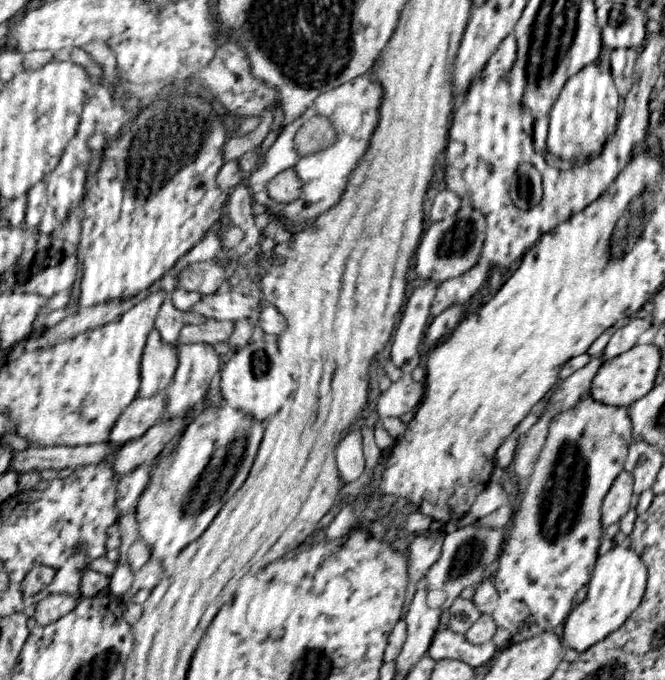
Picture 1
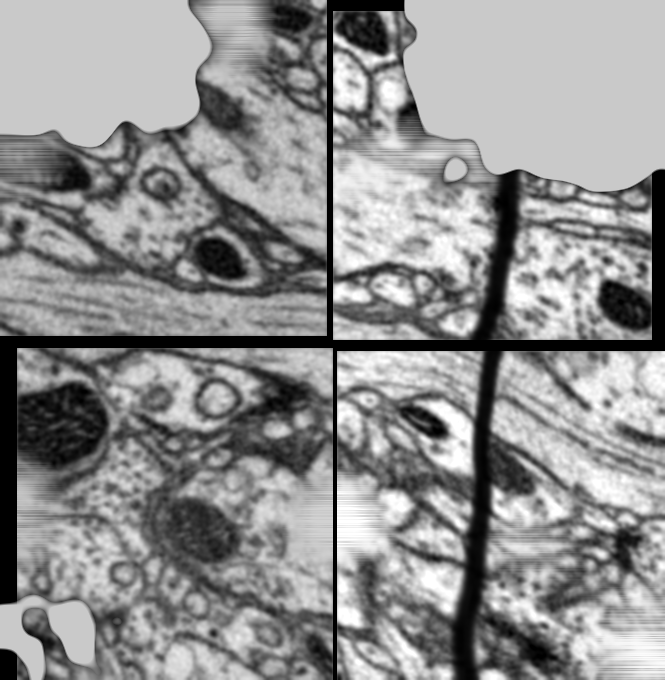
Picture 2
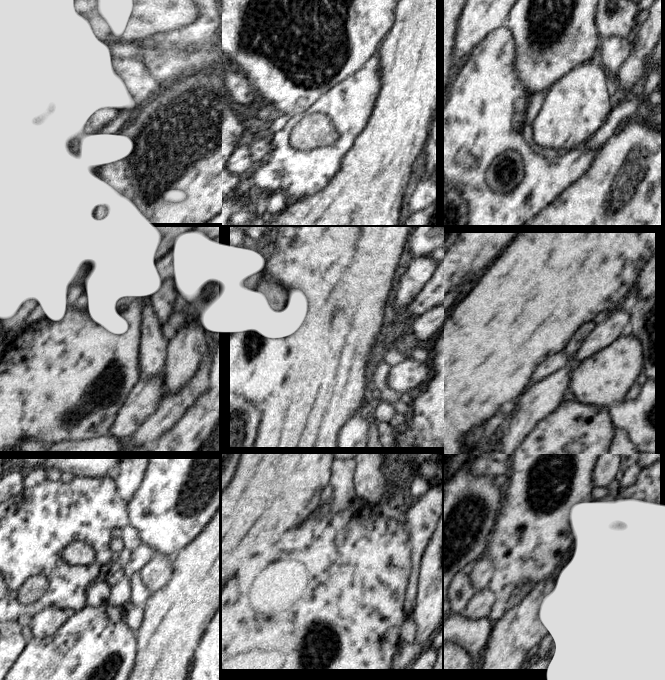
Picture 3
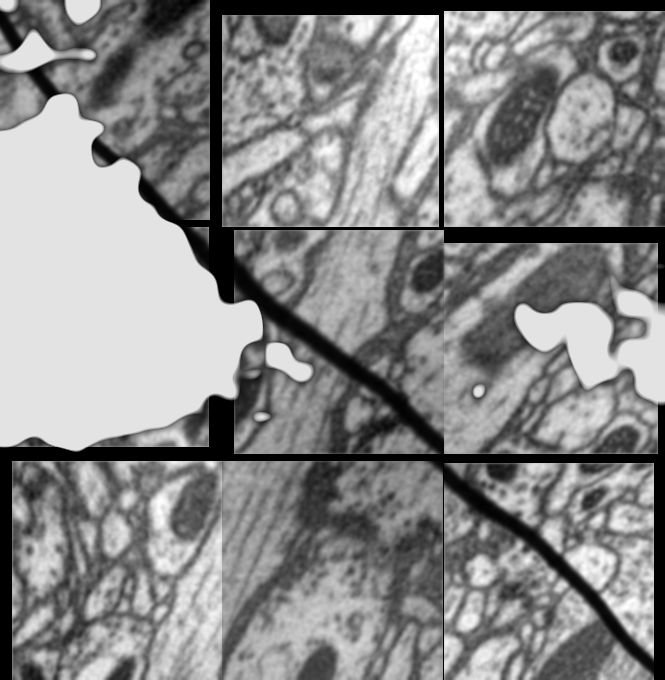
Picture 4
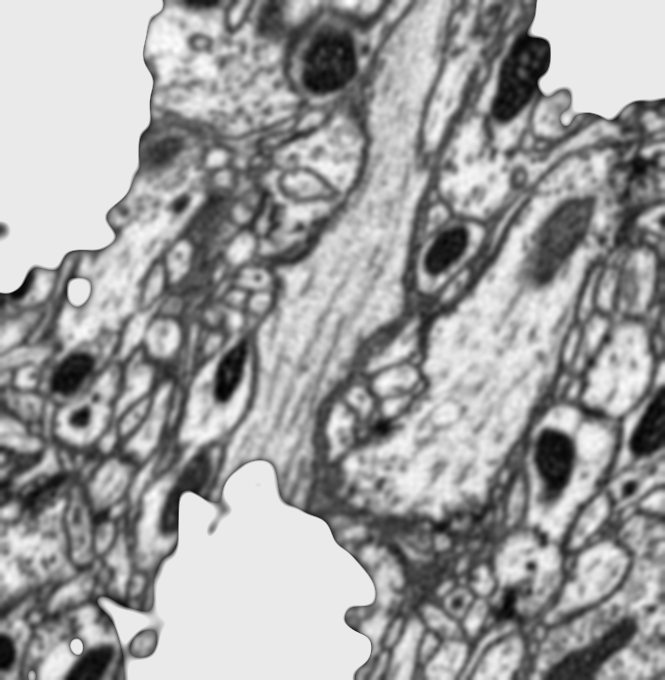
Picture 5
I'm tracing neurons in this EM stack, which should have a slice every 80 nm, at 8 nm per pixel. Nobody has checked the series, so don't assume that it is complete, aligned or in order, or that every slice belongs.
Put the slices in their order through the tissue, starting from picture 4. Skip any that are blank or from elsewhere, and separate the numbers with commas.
4, 5, 2, 1, 3

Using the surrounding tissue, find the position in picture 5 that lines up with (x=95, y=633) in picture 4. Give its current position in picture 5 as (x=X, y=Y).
(x=67, y=617)

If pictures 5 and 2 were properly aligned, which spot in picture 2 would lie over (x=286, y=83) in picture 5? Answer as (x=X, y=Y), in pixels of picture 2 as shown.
(x=92, y=457)

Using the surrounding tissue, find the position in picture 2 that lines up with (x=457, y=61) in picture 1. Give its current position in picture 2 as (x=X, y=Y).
(x=55, y=250)

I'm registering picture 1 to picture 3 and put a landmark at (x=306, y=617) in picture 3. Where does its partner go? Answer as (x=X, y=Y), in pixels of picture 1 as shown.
(x=298, y=636)

